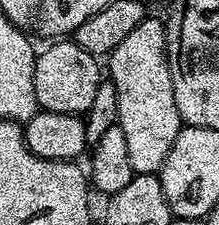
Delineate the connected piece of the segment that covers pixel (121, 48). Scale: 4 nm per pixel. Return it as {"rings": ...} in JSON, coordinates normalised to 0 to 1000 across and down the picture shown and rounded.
{"rings":[[[671,76],[530,200],[530,218],[493,249],[498,364],[530,378],[530,467],[539,471],[539,542],[548,573],[566,573],[566,609],[584,622],[584,716],[603,716],[616,778],[694,778],[740,756],[749,716],[804,627],[817,582],[840,551],[822,502],[804,484],[804,413],[785,396],[785,324],[776,320],[776,258],[758,231],[758,111],[735,80]]]}

